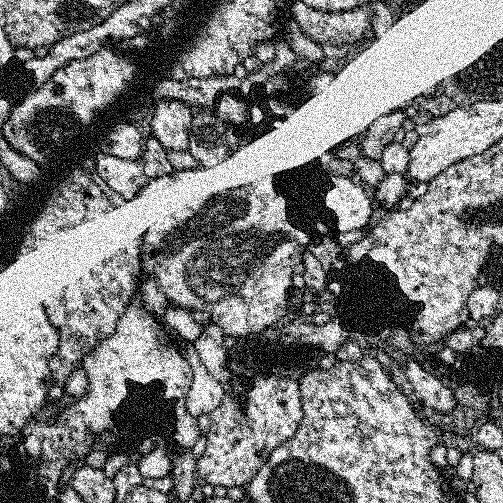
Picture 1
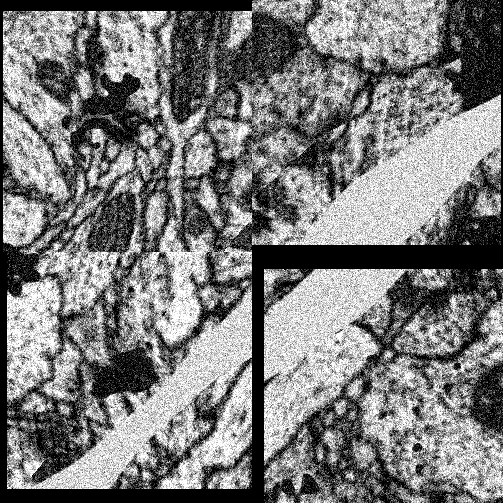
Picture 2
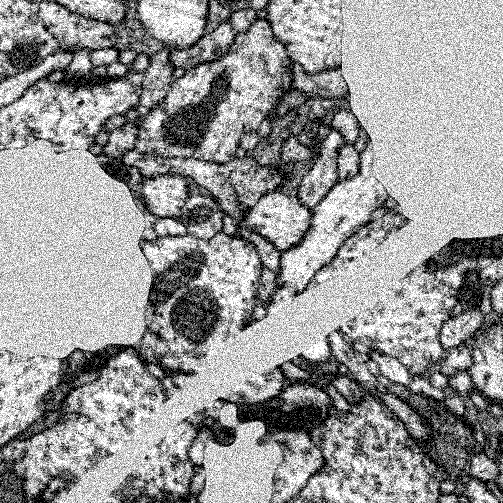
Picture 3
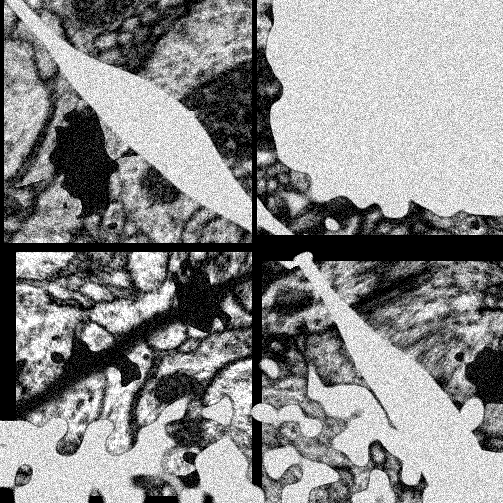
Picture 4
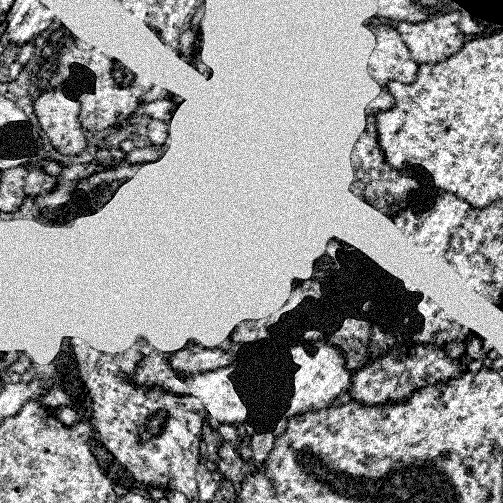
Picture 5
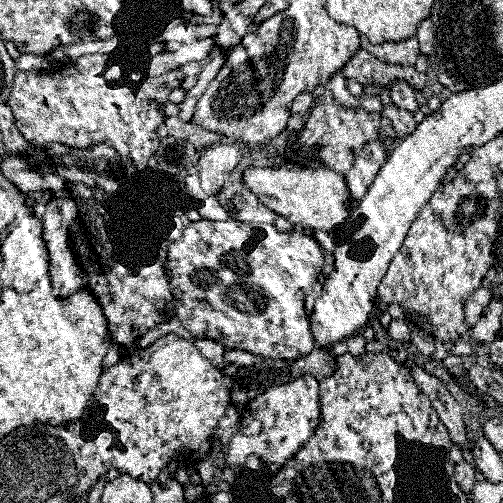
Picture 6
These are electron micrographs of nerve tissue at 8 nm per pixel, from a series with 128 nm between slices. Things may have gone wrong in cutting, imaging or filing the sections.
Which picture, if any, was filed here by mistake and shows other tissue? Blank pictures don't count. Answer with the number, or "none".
none

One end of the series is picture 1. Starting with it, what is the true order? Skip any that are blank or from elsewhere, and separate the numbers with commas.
1, 3, 6, 2, 5, 4

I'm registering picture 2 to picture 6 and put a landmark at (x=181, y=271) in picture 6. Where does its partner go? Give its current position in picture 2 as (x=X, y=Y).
(x=288, y=147)

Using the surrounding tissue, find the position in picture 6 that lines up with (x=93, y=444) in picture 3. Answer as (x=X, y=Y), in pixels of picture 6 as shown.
(x=136, y=422)

